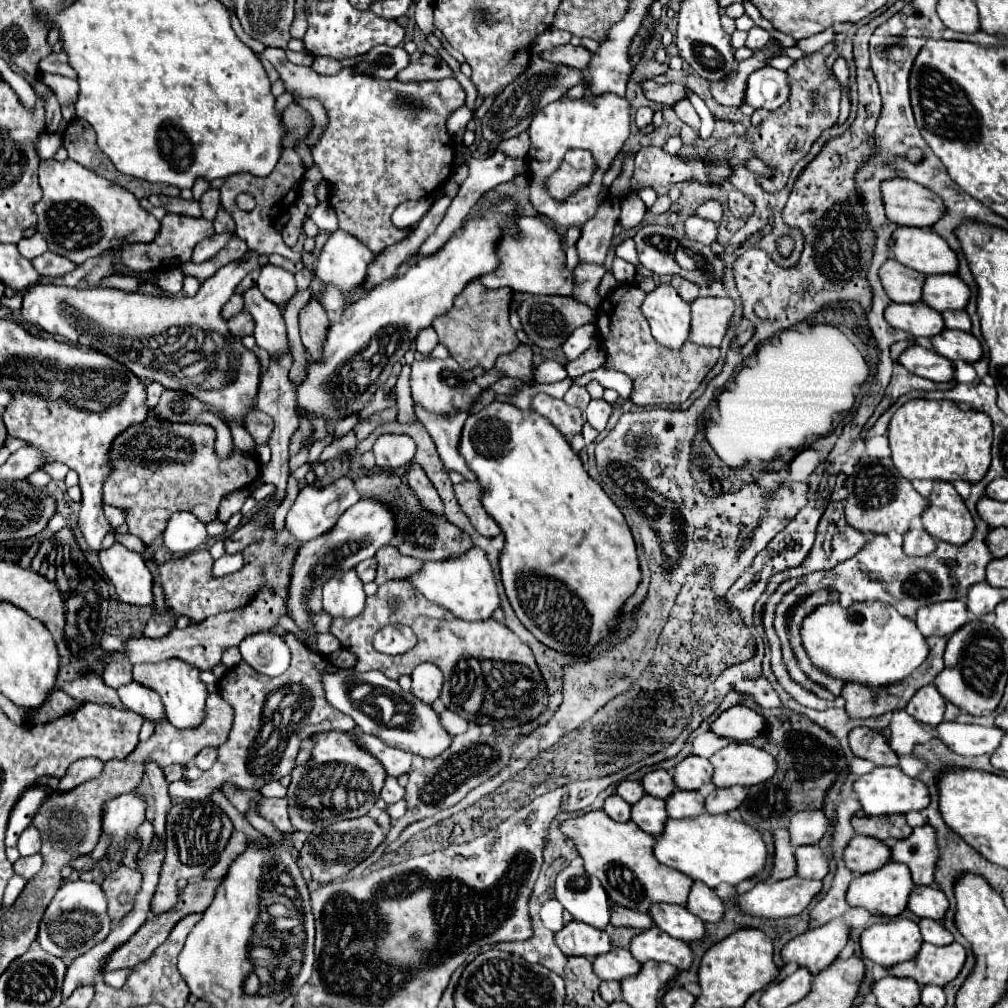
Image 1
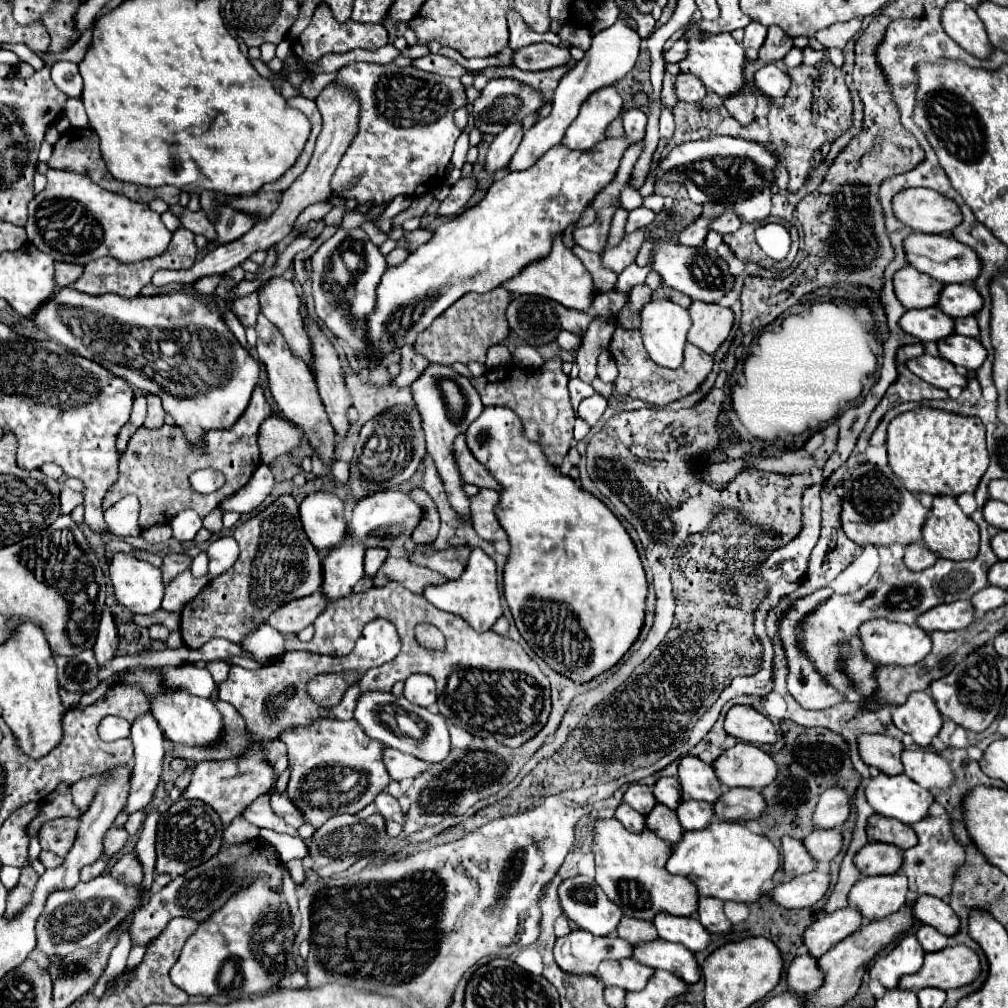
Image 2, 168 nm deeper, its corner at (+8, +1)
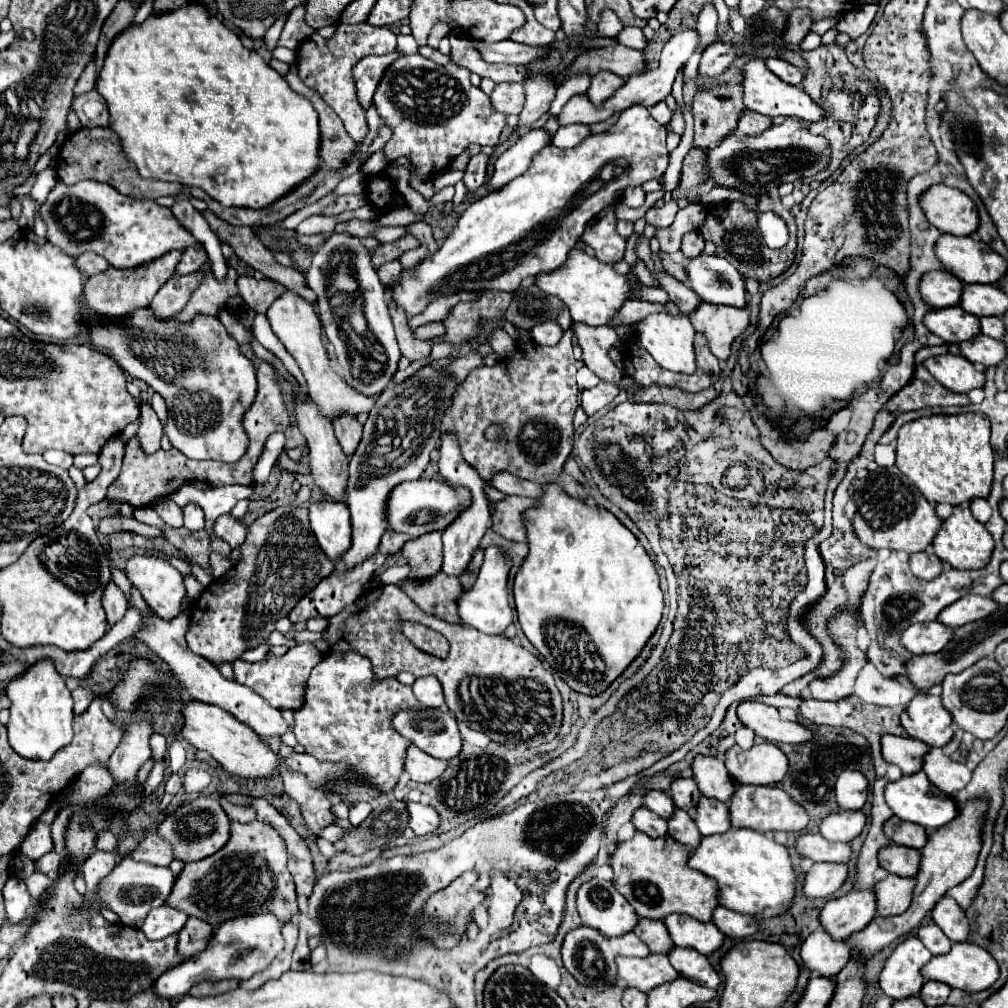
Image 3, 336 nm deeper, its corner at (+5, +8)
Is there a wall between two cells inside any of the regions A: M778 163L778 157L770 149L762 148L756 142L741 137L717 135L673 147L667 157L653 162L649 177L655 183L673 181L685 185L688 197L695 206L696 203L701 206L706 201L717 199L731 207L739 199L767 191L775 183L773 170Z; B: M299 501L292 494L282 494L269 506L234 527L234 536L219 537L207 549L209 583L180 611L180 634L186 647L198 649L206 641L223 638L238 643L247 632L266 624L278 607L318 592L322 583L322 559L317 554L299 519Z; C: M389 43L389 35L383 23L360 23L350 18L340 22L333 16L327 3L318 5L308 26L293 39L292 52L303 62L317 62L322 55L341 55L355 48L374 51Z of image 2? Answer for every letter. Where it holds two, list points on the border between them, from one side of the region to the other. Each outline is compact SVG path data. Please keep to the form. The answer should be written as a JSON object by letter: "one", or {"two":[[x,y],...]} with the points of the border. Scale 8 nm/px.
{"A":"one","B":{"two":[[234,536],[233,538],[239,547],[238,557],[228,568],[210,580]]},"C":"one"}

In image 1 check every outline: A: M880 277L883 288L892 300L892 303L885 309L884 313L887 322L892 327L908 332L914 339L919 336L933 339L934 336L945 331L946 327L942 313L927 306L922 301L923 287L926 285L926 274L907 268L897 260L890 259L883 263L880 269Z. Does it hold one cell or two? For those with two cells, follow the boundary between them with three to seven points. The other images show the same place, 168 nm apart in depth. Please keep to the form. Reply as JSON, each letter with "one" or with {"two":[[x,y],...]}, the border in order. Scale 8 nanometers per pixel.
{"A":{"two":[[922,301],[914,301],[912,303],[892,302]]}}

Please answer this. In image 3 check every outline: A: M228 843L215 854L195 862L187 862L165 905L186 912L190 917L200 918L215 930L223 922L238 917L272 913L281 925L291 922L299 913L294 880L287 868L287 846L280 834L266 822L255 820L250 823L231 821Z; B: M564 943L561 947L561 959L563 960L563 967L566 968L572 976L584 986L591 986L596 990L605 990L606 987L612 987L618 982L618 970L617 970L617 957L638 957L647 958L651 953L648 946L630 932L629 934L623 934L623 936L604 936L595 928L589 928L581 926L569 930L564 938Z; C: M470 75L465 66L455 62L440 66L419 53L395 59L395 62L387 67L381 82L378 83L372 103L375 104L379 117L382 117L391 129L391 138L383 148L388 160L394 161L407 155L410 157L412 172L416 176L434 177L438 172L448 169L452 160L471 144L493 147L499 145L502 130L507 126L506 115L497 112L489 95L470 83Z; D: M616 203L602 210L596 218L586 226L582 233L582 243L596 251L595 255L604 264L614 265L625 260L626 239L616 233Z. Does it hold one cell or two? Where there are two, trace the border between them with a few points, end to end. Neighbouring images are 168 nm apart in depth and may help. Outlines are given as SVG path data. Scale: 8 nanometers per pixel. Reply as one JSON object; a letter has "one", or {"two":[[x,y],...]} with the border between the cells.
{"A":"one","B":"one","C":"one","D":"one"}

